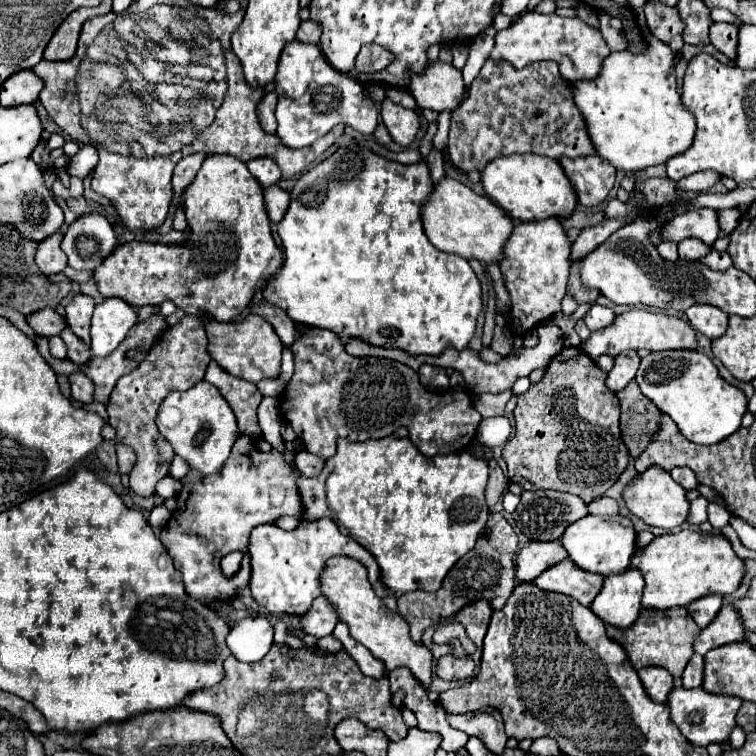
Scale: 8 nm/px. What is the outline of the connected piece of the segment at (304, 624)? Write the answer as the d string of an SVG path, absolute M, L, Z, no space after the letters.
M324 597L314 599L310 611L306 611L306 615L300 617L300 629L314 637L330 635L336 623L338 623L338 615Z

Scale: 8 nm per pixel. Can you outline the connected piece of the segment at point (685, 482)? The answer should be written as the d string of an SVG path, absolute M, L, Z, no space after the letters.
M674 467L674 469L670 469L670 475L676 479L676 483L680 483L686 491L690 491L690 489L694 489L696 487L696 477L694 477L694 473L690 471L690 469L686 469L686 467Z

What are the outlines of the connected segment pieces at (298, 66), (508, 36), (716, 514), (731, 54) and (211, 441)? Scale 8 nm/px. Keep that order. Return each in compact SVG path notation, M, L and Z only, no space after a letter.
M294 39L284 47L276 73L276 93L276 135L290 149L308 147L338 123L350 125L364 135L372 135L378 125L376 103L364 95L364 85L350 75L334 71L318 45L310 47L310 43L298 43Z
M536 11L522 13L508 29L498 31L494 41L496 41L494 49L488 55L488 59L492 59L494 63L498 63L502 59L502 61L508 61L510 65L514 65L516 69L522 69L534 61L552 59L560 65L560 73L568 81L596 79L604 57L610 55L610 49L598 29L588 27L578 17L564 19L564 17L558 17L556 13L552 13L552 15L542 15Z
M708 503L708 521L714 529L722 529L730 521L730 511L718 503Z
M712 23L710 27L710 43L722 51L728 59L736 59L738 45L738 27L732 23Z
M200 381L182 393L172 391L158 409L156 425L162 437L166 437L168 443L174 447L174 453L186 459L190 467L200 471L202 475L210 475L222 469L234 441L240 435L236 417L226 399L222 399L218 389L206 381Z

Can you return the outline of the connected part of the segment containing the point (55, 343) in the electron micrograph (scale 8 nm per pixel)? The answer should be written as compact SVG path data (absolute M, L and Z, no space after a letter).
M50 337L50 355L54 359L66 359L66 345L60 337Z

